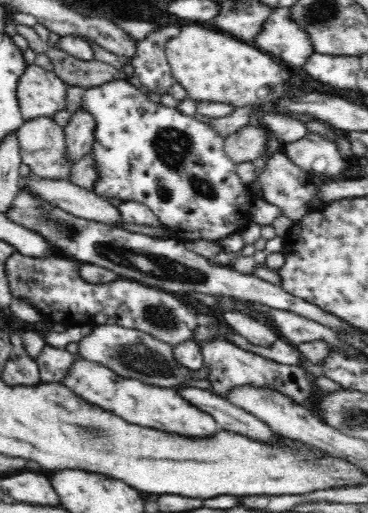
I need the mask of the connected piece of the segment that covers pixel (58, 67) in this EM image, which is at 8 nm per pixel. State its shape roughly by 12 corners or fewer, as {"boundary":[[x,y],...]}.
{"boundary":[[45,47],[53,72],[83,88],[121,80],[121,71],[98,60],[83,61]]}

